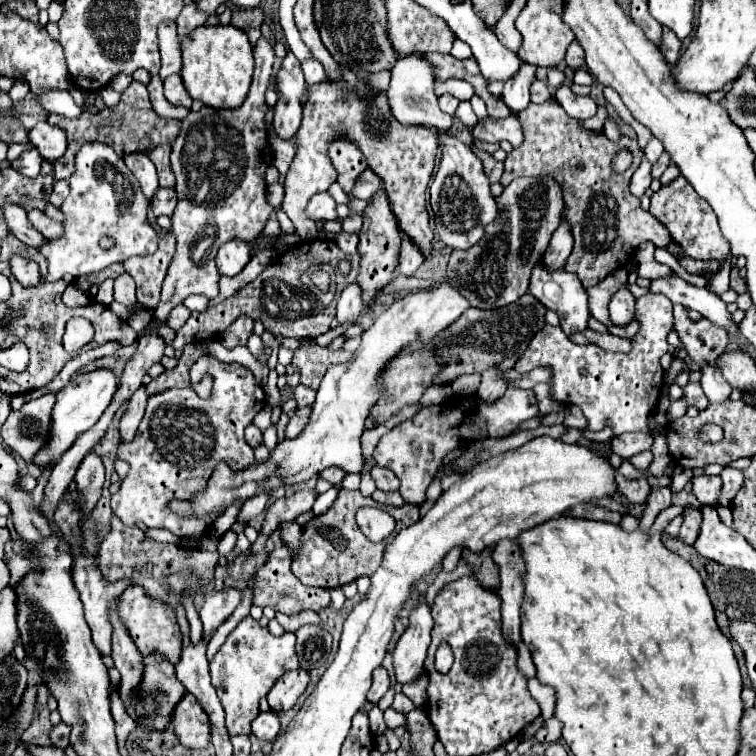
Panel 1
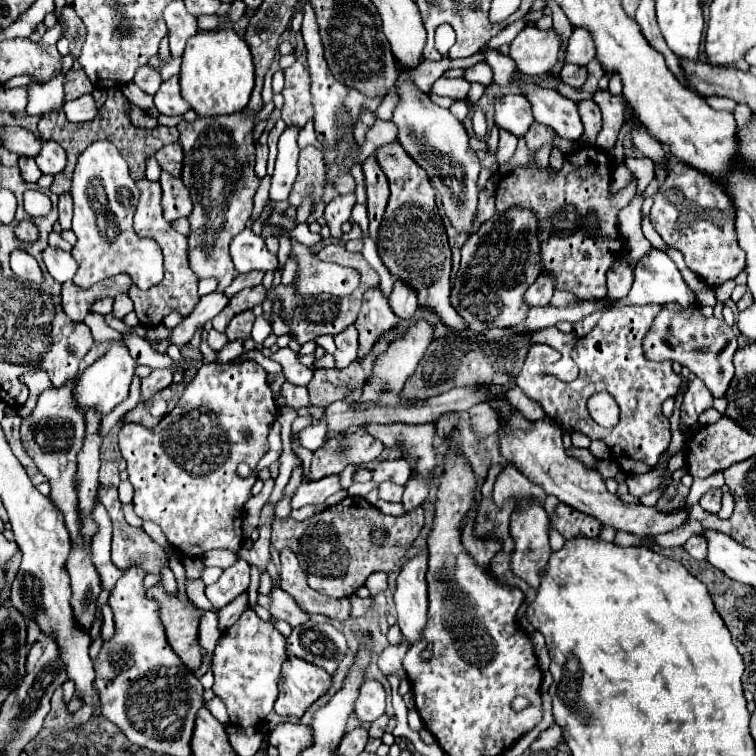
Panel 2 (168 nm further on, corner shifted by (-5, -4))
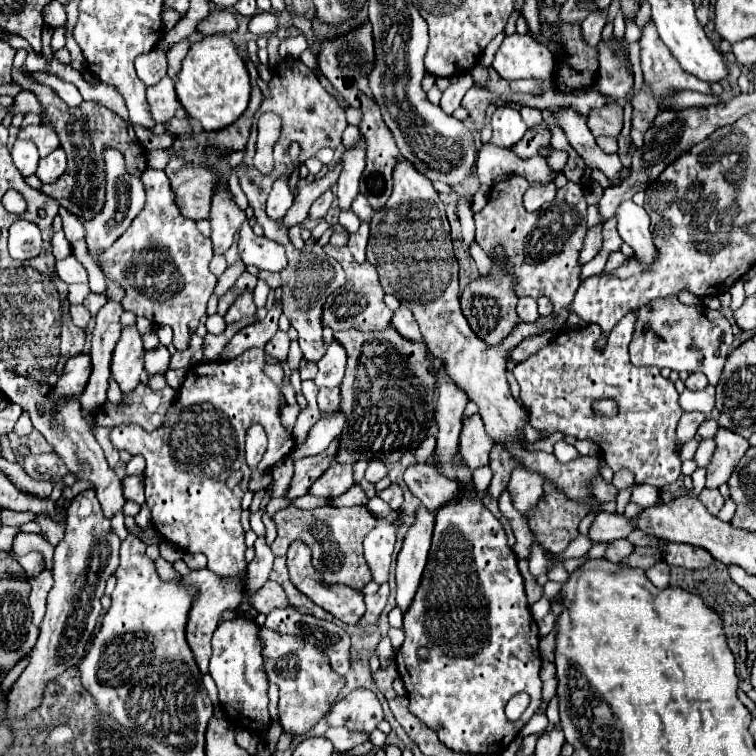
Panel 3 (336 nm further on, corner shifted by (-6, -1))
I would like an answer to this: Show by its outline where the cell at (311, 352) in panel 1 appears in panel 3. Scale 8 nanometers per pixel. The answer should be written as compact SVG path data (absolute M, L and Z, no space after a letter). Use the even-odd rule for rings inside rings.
M321 387L317 401L319 401L321 411L337 411L341 405L341 389L339 387L333 387L333 389Z

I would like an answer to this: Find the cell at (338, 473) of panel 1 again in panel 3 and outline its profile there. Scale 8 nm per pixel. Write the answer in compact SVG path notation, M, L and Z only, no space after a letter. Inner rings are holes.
M369 461L367 471L365 471L365 479L367 479L369 483L377 483L377 481L383 479L385 475L387 475L387 469L385 469L385 465L383 465L381 461Z

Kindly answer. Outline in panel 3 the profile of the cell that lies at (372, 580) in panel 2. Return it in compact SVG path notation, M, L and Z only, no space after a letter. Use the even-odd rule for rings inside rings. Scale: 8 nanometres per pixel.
M373 497L367 507L377 515L377 527L365 537L365 559L377 585L387 583L391 553L395 547L397 513L379 497Z

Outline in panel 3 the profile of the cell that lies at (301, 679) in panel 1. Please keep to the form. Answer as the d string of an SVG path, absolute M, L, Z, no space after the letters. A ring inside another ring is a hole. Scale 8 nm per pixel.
M265 627L261 631L261 637L265 639L263 657L265 657L267 677L271 683L275 683L279 687L281 725L285 729L293 731L295 735L305 735L307 731L313 729L313 725L325 713L329 713L331 703L335 701L337 693L345 685L345 677L337 675L331 669L329 659L323 653L319 653L319 649L307 647L307 643L303 643L303 639L295 639L291 635L279 635Z

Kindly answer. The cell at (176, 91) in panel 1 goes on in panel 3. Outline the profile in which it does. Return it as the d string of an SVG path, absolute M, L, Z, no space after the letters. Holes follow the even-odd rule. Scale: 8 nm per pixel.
M163 77L157 85L147 87L147 101L151 105L151 113L157 123L167 123L181 107L171 77Z

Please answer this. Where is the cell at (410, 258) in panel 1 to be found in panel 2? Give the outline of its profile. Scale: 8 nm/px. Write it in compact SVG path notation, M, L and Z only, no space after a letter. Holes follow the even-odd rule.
M404 282L394 284L394 290L392 290L390 298L388 298L388 304L390 304L392 312L398 318L410 320L414 316L414 312L416 312L416 302L418 302L416 292L410 286L406 286Z

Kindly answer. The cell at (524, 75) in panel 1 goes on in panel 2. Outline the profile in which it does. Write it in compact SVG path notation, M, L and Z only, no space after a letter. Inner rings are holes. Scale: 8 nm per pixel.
M502 96L494 106L494 120L500 130L506 130L514 136L524 136L534 122L530 114L530 102L524 96Z

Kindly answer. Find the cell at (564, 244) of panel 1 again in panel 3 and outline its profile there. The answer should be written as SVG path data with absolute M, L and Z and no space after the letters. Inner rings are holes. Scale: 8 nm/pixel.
M521 297L517 303L517 315L521 321L535 321L539 317L537 311L537 299L533 297Z

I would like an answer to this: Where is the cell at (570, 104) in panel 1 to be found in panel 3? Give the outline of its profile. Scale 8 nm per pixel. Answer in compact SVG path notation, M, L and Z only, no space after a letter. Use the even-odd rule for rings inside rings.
M605 105L601 109L591 109L587 115L587 125L595 137L599 135L617 137L623 127L623 109L619 105Z

